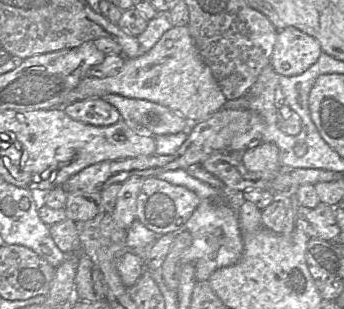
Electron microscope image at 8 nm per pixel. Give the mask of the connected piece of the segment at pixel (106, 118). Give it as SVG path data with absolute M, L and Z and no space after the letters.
M102 97L79 100L62 107L72 119L94 126L110 126L121 120L119 111Z

